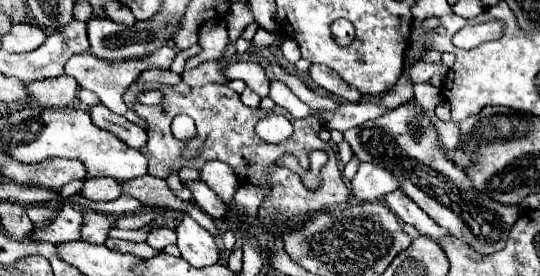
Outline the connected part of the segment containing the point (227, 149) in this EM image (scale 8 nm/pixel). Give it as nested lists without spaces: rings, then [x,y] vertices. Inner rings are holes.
[[[134,81],[128,87],[126,95],[124,95],[124,103],[126,103],[126,107],[130,111],[134,111],[148,125],[148,145],[146,145],[146,149],[142,147],[142,155],[148,159],[148,173],[150,175],[160,177],[160,179],[168,179],[170,173],[172,173],[172,165],[178,165],[178,169],[182,165],[202,169],[202,165],[206,161],[218,159],[218,161],[230,165],[240,181],[246,181],[246,183],[256,185],[256,187],[268,187],[270,189],[270,193],[262,199],[258,219],[264,225],[264,229],[274,233],[274,235],[282,233],[278,229],[292,227],[292,223],[304,221],[304,217],[308,217],[308,215],[314,215],[318,211],[328,211],[328,209],[332,209],[332,207],[336,207],[336,205],[350,199],[350,191],[348,191],[344,179],[340,177],[338,159],[336,159],[336,153],[334,153],[332,145],[318,139],[318,133],[324,127],[320,115],[310,115],[310,117],[304,117],[304,119],[292,119],[294,137],[284,141],[284,143],[272,145],[272,143],[264,143],[254,131],[256,121],[260,117],[266,117],[268,111],[262,109],[262,107],[256,107],[256,109],[246,107],[240,101],[240,95],[236,91],[232,91],[228,85],[224,85],[224,83],[208,83],[208,85],[202,85],[202,87],[190,87],[186,83],[178,83],[178,85],[160,85],[158,83],[158,91],[164,95],[160,105],[140,103],[138,95],[146,93],[146,91],[156,91],[156,83]],[[180,113],[190,115],[194,119],[194,123],[196,123],[198,133],[196,133],[196,137],[192,137],[188,141],[176,139],[172,135],[172,131],[170,131],[172,119],[176,115],[180,115]],[[184,145],[200,147],[202,155],[198,159],[194,159],[192,163],[176,163],[176,155],[180,153],[180,149]],[[312,149],[324,149],[328,153],[328,157],[330,157],[326,167],[322,167],[322,171],[320,171],[320,187],[318,189],[308,189],[300,181],[300,177],[296,173],[290,173],[286,169],[276,167],[276,159],[280,159],[280,155],[294,153],[298,157],[302,169],[308,171],[310,169],[308,155],[310,155]]]

